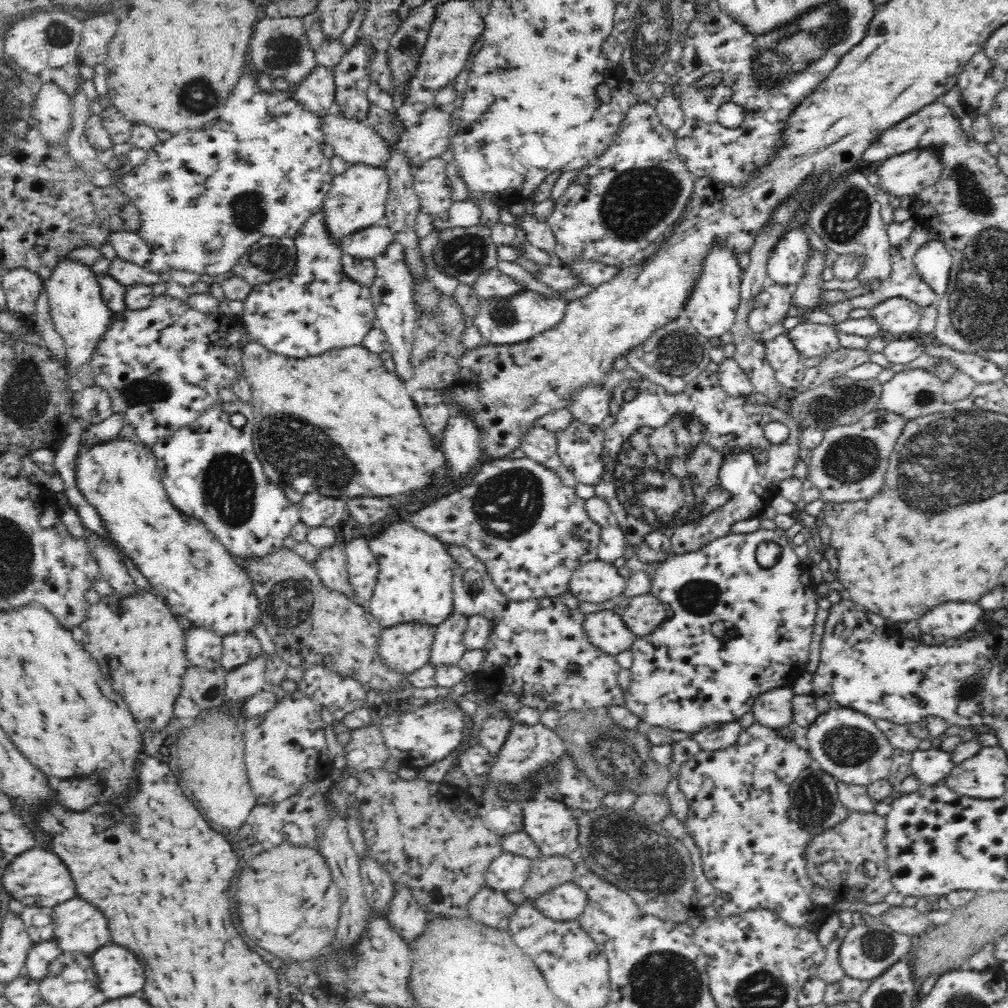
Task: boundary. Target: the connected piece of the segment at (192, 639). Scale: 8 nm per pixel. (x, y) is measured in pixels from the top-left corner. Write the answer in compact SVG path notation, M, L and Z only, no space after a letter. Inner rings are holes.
M196 628L186 634L185 656L189 666L202 670L221 668L223 638L204 628Z

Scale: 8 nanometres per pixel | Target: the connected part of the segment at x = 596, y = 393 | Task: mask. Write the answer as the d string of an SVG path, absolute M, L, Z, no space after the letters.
M586 386L574 396L570 396L572 404L568 410L574 420L588 427L600 427L608 414L608 402L612 398L611 392L604 391L600 386Z

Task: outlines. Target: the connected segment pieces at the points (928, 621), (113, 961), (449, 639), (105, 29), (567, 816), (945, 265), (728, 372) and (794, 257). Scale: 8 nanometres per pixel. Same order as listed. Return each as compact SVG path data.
M942 602L918 618L918 628L927 636L961 637L972 632L984 614L977 602Z
M104 946L92 956L98 988L106 1000L132 996L144 986L142 964L120 946Z
M453 613L440 627L435 628L429 664L436 666L454 666L467 652L463 638L469 617Z
M96 16L86 20L78 46L78 63L88 68L103 64L108 56L108 44L114 34L116 22L112 20L112 16Z
M530 798L522 802L524 832L540 846L543 856L566 858L579 850L578 820L574 810L556 799Z
M936 237L926 241L913 258L918 275L934 292L942 295L948 291L952 266L952 255L945 243Z
M724 359L717 369L718 383L729 396L752 398L754 385L733 359Z
M791 227L777 241L768 258L767 274L772 283L794 289L807 274L812 245L802 228Z

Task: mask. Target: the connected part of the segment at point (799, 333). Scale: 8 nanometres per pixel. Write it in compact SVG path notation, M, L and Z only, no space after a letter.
M802 321L784 332L790 337L796 350L805 358L812 358L825 352L834 351L839 346L837 333L832 326Z

